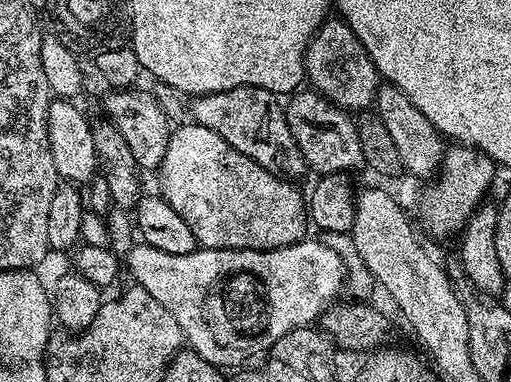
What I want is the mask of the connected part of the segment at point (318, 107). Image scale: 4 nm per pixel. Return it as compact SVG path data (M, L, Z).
M301 89L288 96L284 104L285 120L303 153L306 168L318 171L318 176L353 173L356 167L365 167L363 149L359 149L359 133L354 116L344 107L337 107L329 99L312 89Z

